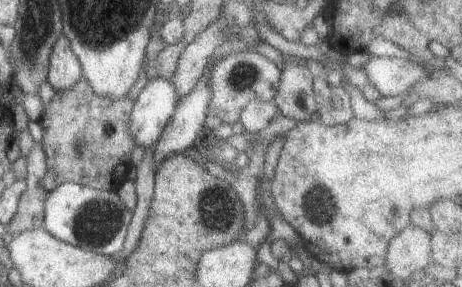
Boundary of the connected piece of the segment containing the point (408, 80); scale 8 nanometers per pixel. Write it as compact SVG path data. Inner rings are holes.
M370 55L361 71L380 96L400 96L409 91L411 85L428 77L426 66L419 66L414 60L397 57Z

